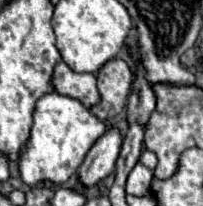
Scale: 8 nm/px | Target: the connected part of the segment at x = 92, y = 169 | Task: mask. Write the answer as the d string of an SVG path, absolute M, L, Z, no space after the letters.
M108 129L88 151L84 163L80 165L80 181L84 185L96 185L114 171L116 159L122 149L120 129Z

